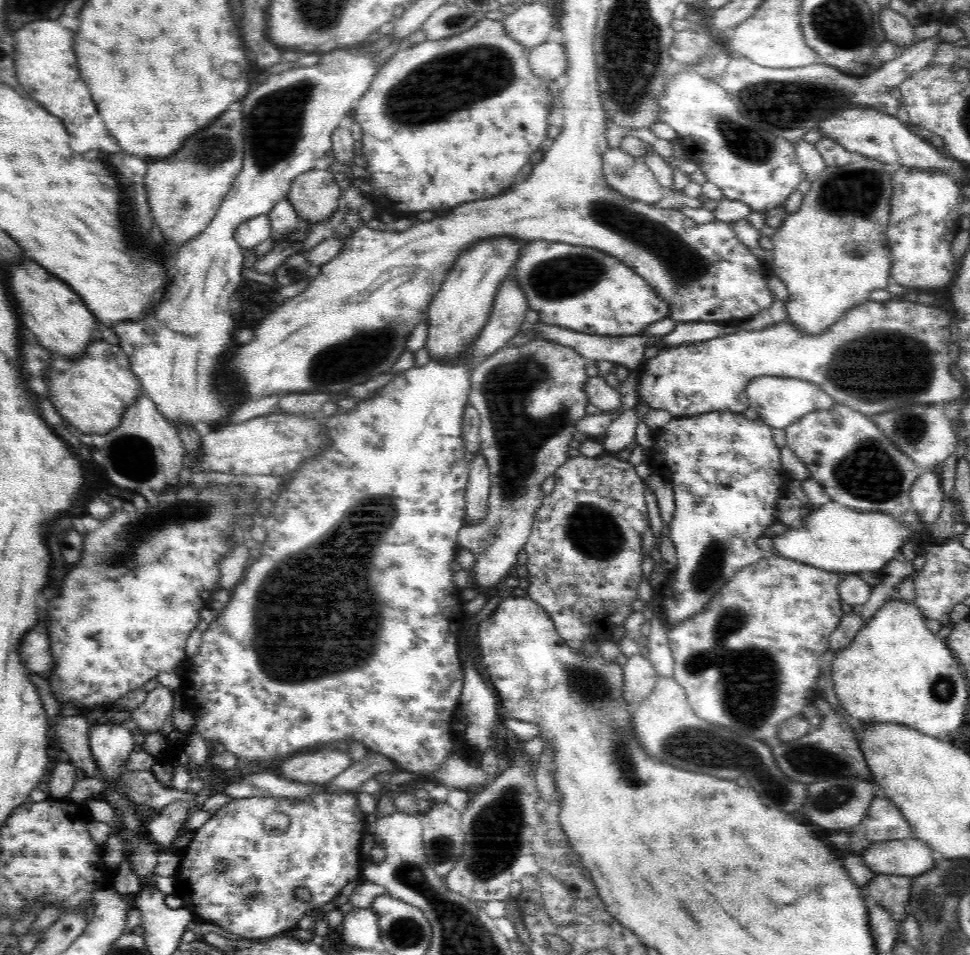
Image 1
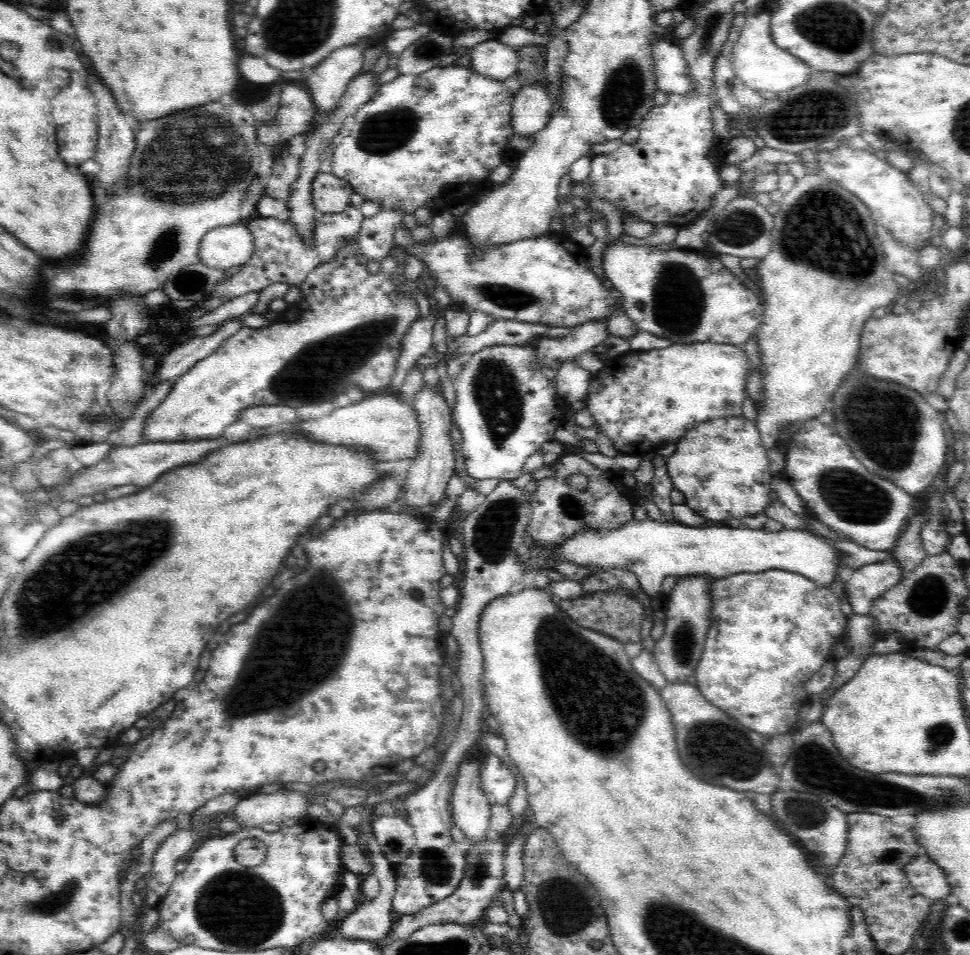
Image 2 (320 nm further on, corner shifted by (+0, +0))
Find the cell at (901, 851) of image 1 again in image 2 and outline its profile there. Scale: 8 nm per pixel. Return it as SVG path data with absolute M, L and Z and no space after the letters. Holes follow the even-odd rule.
M926 855L906 864L905 874L916 892L931 901L945 899L951 894L945 871Z

